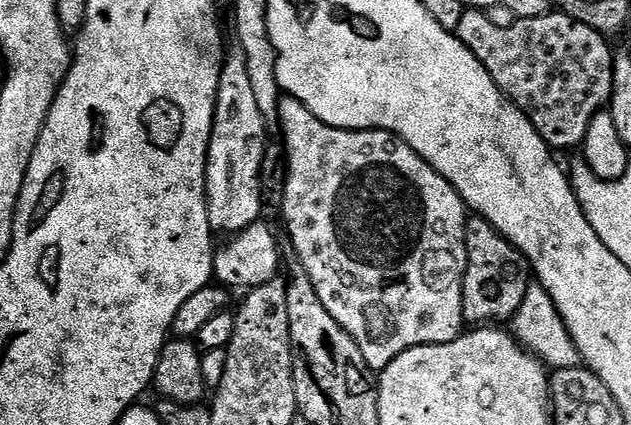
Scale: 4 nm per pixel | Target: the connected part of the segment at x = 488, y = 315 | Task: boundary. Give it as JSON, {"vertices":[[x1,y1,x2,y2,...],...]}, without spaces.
{"vertices":[[472,216,467,223,467,266,463,280,464,322,510,322,521,307,521,299,525,299,528,284,527,258,518,249,514,249,486,219]]}

